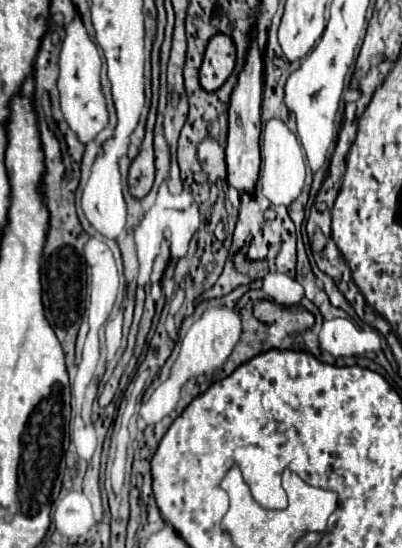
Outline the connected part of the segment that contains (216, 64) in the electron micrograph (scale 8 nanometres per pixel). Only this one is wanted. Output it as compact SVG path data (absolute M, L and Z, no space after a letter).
M215 34L209 44L203 58L203 66L199 70L201 86L207 92L213 92L223 86L223 82L231 76L235 68L235 44L227 34Z

